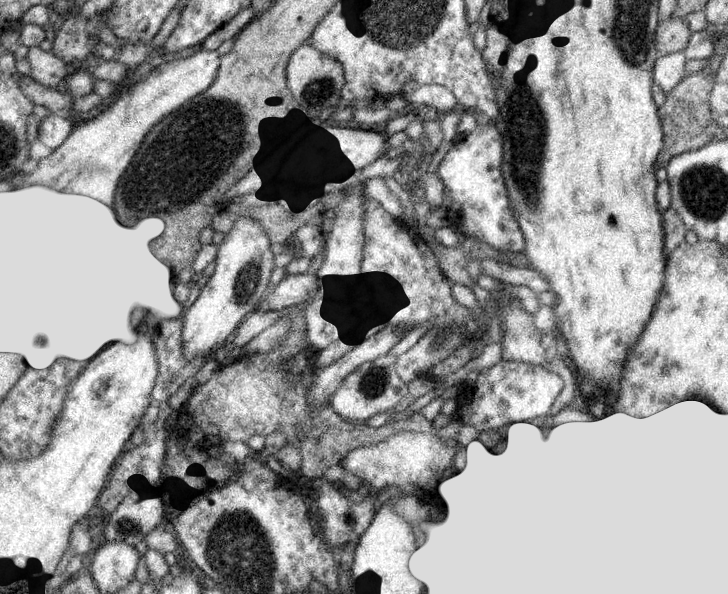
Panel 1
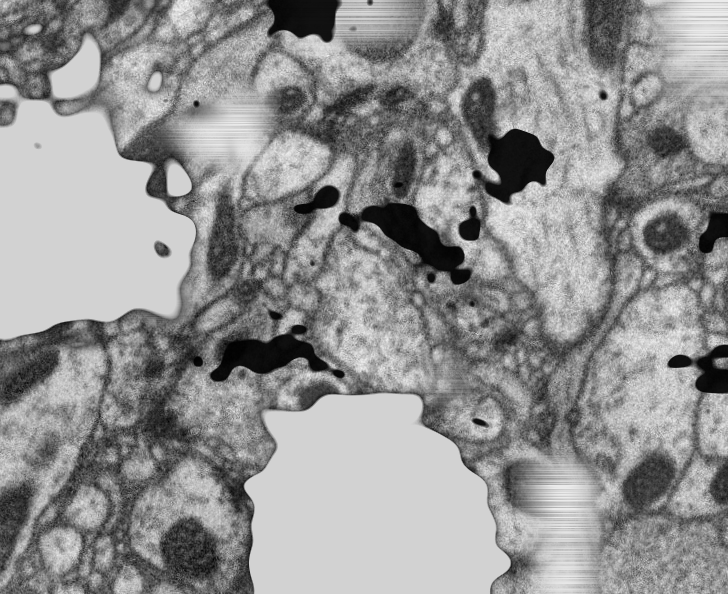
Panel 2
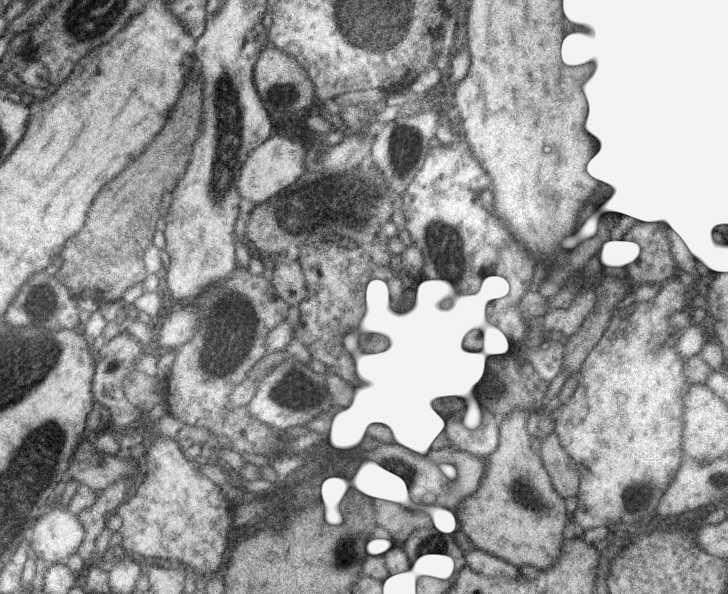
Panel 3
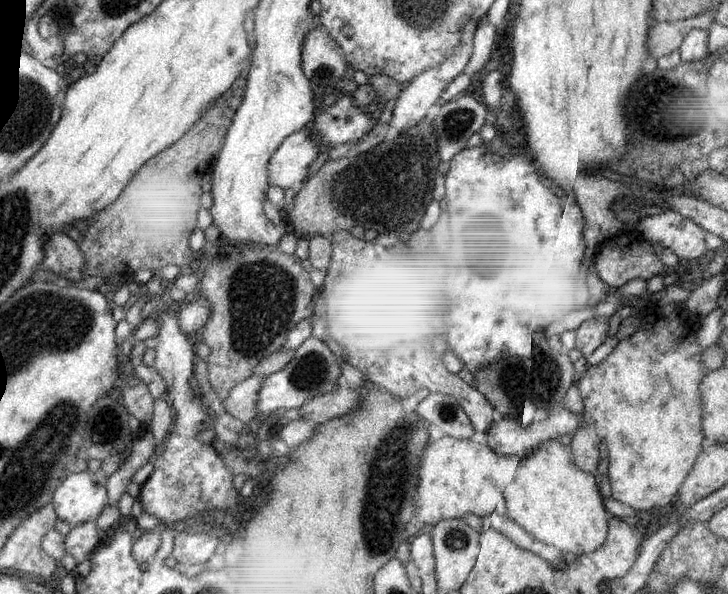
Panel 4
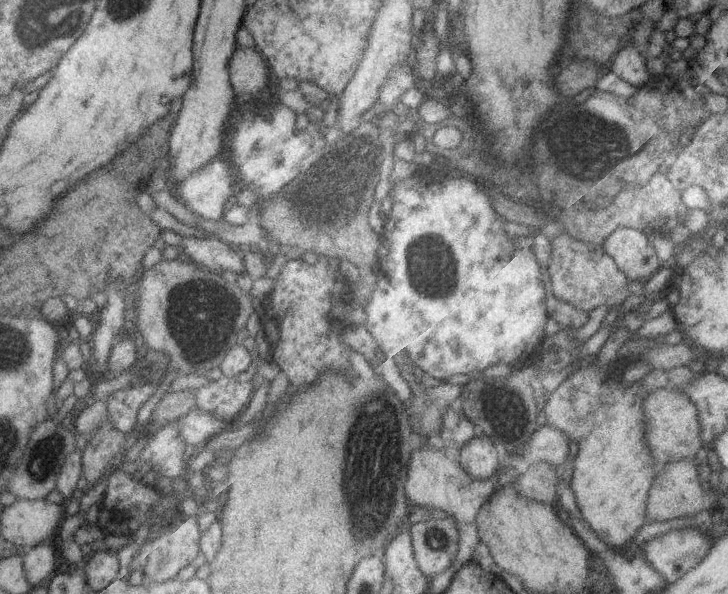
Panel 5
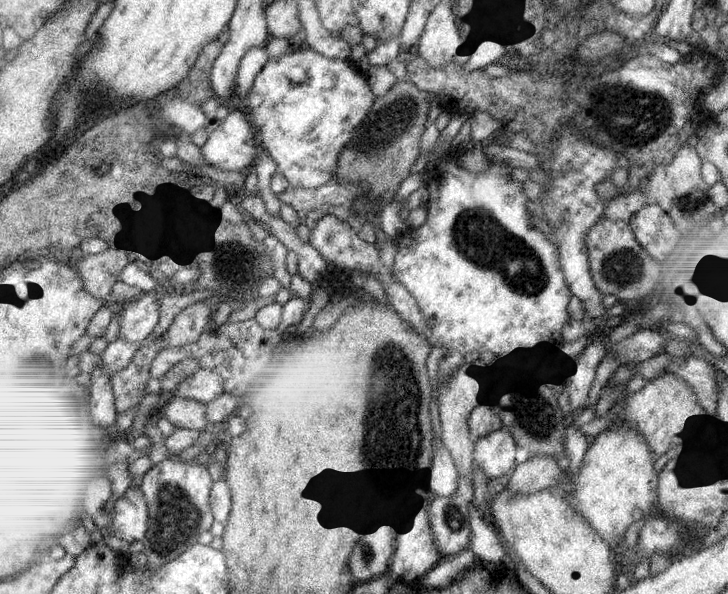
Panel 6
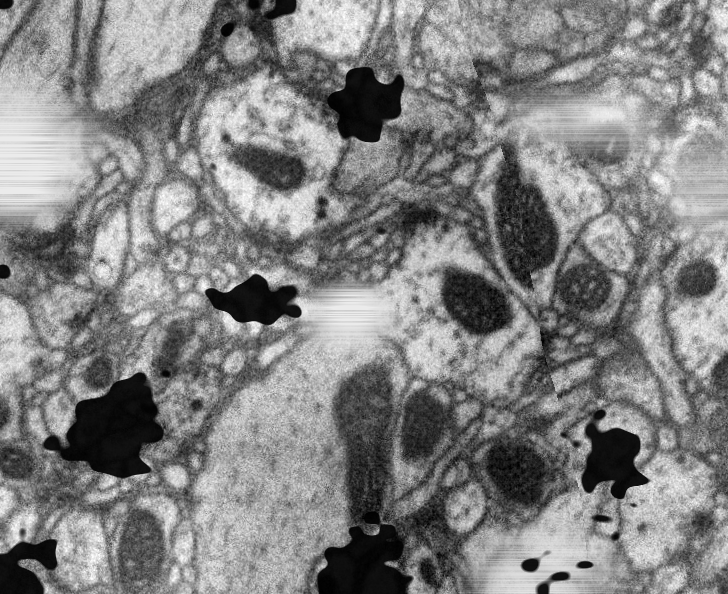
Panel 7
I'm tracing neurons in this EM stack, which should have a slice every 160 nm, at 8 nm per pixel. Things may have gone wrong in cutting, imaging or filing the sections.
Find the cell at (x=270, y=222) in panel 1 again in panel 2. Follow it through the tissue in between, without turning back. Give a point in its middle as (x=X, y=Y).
(x=280, y=223)

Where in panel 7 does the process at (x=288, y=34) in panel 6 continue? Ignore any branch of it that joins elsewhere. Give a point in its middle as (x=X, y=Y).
(x=240, y=48)

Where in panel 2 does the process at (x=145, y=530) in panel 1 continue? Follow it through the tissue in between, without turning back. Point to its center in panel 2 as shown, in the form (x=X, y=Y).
(x=89, y=509)

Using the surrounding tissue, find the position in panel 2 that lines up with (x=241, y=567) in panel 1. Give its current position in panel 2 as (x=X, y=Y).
(x=194, y=573)

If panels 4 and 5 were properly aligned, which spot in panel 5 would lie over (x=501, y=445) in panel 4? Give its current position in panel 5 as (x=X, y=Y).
(x=477, y=443)

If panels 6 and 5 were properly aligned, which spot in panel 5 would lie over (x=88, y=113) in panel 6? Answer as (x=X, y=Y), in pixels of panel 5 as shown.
(x=42, y=160)

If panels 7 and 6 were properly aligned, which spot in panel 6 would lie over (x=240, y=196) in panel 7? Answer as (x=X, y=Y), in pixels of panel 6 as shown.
(x=274, y=152)

